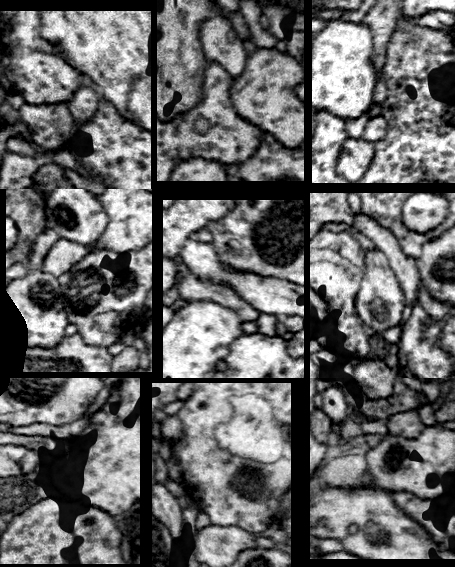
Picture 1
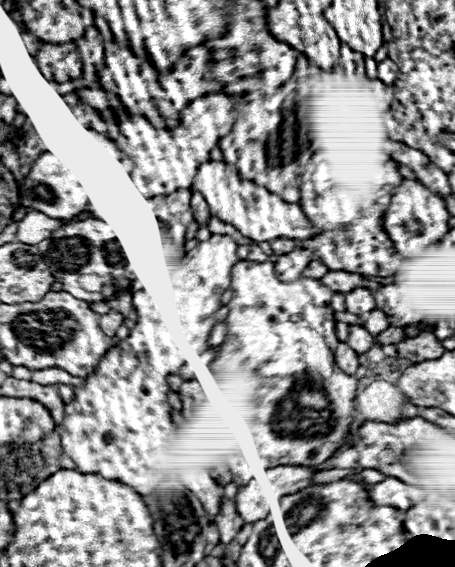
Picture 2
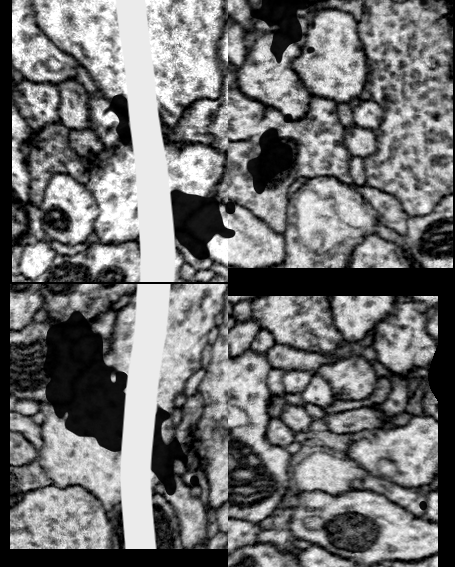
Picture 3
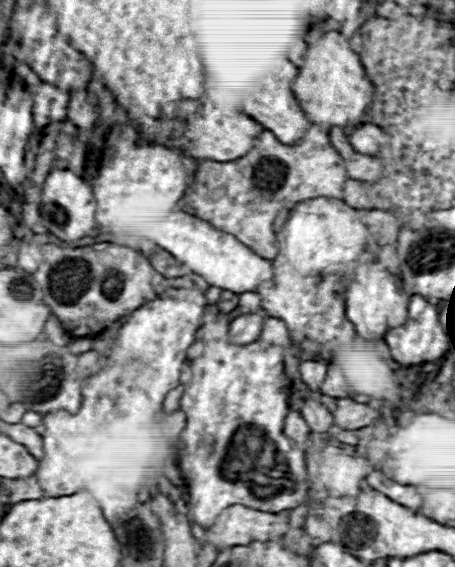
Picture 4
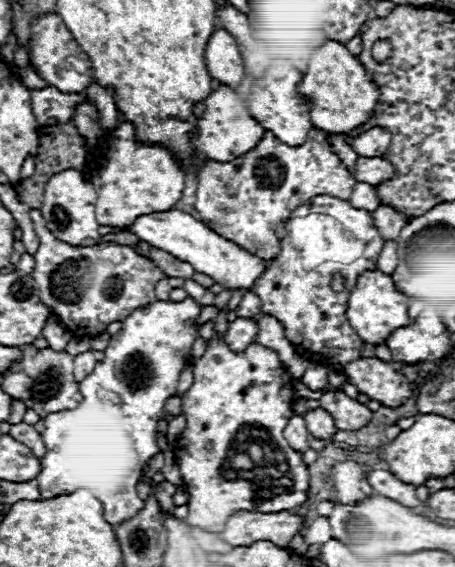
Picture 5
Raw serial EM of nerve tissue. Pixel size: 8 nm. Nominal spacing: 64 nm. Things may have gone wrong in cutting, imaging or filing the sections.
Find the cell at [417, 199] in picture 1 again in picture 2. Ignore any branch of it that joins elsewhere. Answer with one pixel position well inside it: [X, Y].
[454, 143]

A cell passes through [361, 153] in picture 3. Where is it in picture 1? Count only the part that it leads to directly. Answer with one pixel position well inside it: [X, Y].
[354, 157]

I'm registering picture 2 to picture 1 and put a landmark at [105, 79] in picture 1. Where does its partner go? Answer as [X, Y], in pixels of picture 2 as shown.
[109, 9]

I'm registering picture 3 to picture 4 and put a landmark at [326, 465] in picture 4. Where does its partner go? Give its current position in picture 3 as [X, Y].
[314, 470]

